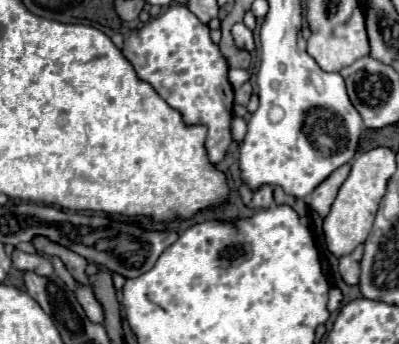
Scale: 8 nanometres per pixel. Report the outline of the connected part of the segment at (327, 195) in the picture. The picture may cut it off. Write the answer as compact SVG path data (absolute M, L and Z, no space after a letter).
M349 164L337 168L325 182L321 182L321 184L311 192L309 206L311 206L321 218L325 218L325 216L329 214L331 204L333 204L333 200L335 200L335 196L337 196L339 186L341 186L341 184L345 182L345 178L349 176L349 168L351 168Z

